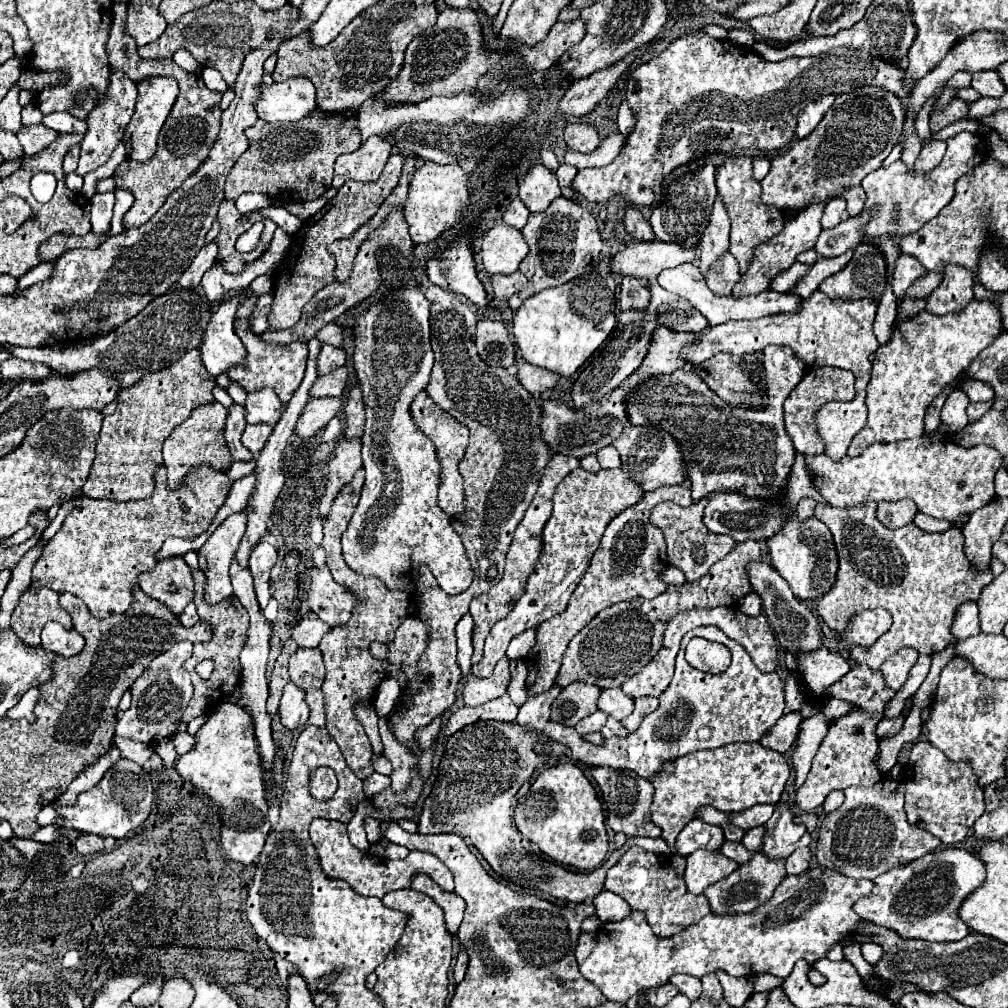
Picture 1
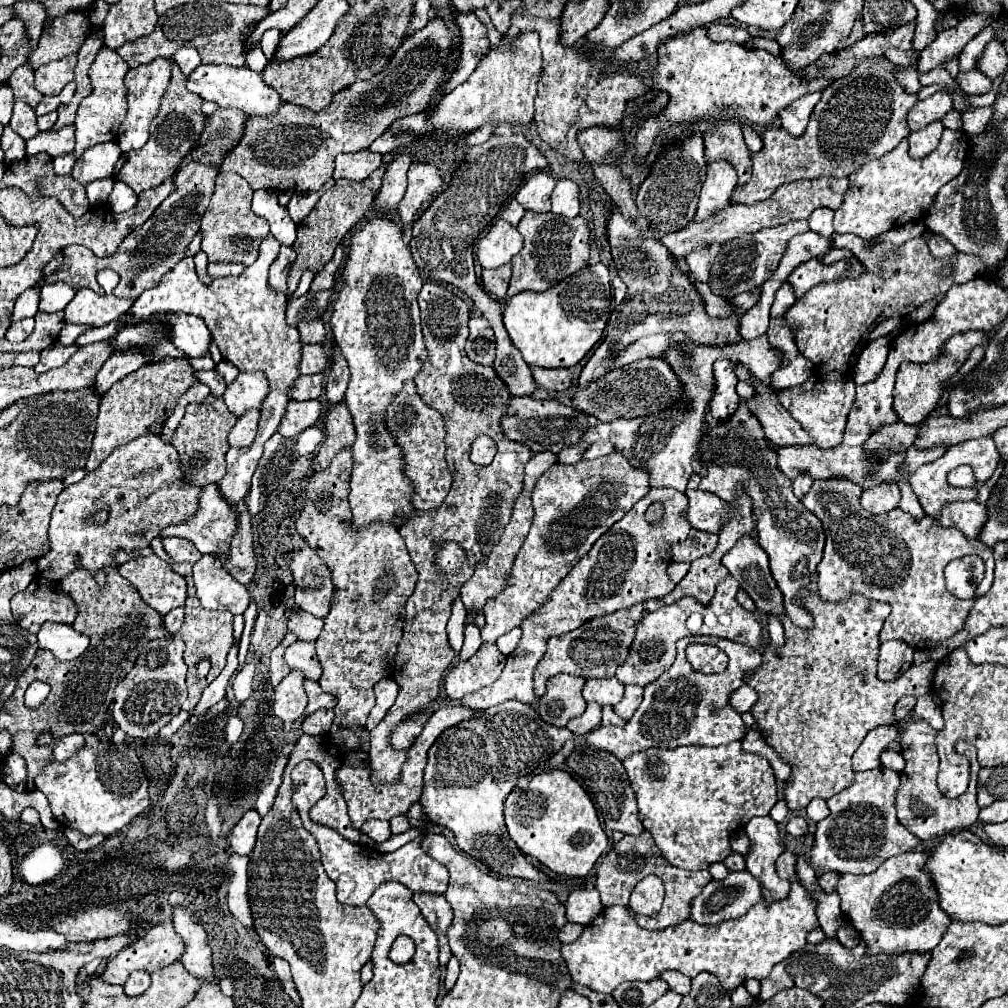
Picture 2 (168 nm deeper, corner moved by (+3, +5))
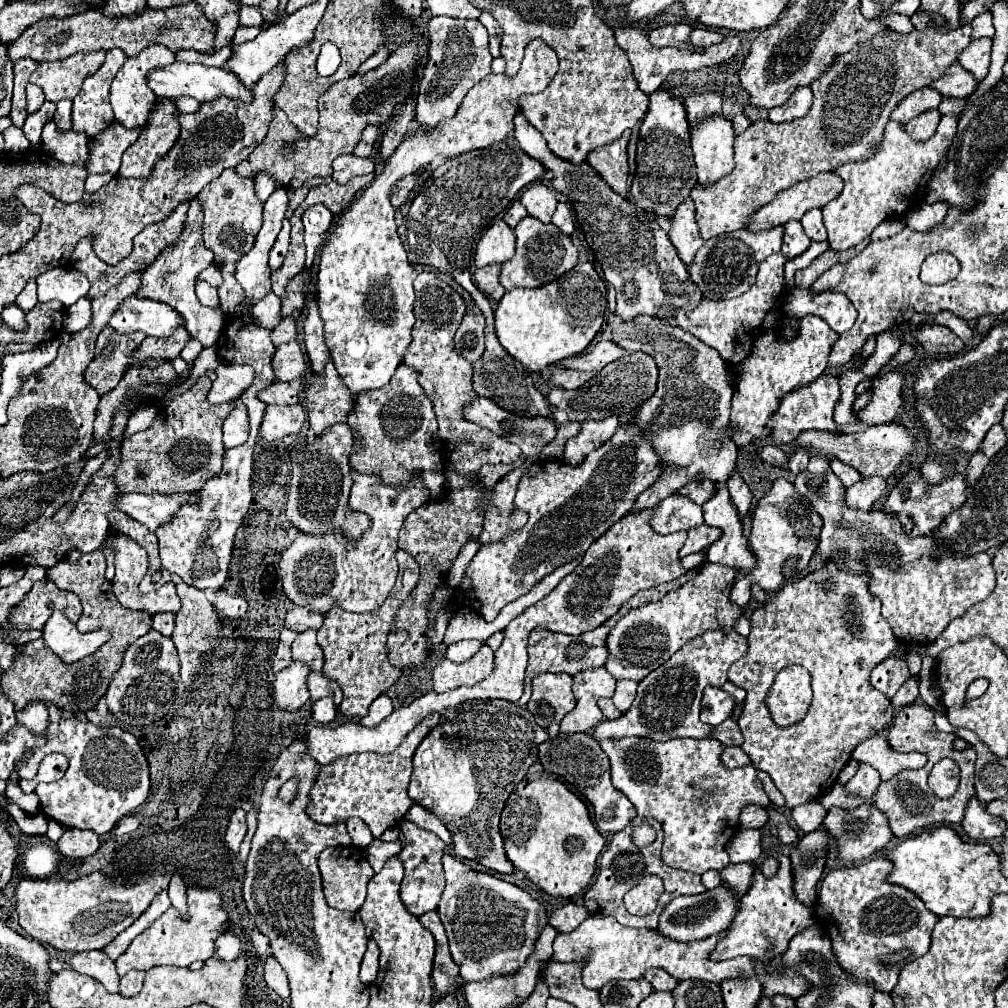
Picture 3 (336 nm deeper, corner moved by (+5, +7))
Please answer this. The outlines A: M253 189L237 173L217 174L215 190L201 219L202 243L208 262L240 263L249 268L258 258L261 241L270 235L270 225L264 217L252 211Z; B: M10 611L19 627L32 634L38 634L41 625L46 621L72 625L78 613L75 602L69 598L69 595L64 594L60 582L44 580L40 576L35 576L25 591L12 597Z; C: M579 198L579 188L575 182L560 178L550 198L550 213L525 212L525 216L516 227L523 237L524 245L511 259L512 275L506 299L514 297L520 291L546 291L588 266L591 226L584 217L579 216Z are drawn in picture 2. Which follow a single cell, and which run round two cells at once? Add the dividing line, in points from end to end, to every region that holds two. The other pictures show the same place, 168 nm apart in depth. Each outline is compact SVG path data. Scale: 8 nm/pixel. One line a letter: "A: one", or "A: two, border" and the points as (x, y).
A: one
B: one
C: two, border (550, 213), (560, 214), (567, 218), (578, 216)

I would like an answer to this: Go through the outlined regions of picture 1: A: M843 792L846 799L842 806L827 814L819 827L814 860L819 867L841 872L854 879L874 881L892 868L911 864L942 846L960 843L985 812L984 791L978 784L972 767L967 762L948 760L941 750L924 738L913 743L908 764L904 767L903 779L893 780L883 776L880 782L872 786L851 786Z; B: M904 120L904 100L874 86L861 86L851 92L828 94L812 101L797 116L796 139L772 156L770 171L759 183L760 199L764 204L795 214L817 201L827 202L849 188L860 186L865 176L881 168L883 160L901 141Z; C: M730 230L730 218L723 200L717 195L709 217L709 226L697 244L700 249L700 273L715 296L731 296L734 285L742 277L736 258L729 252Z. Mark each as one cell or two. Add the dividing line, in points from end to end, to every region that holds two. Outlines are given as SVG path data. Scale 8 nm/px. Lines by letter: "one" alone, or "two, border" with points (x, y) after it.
A: two, border (903, 779), (903, 810), (907, 821), (927, 829), (943, 845)
B: two, border (837, 95), (812, 131), (805, 137), (796, 138)
C: two, border (728, 251), (708, 269), (705, 276)

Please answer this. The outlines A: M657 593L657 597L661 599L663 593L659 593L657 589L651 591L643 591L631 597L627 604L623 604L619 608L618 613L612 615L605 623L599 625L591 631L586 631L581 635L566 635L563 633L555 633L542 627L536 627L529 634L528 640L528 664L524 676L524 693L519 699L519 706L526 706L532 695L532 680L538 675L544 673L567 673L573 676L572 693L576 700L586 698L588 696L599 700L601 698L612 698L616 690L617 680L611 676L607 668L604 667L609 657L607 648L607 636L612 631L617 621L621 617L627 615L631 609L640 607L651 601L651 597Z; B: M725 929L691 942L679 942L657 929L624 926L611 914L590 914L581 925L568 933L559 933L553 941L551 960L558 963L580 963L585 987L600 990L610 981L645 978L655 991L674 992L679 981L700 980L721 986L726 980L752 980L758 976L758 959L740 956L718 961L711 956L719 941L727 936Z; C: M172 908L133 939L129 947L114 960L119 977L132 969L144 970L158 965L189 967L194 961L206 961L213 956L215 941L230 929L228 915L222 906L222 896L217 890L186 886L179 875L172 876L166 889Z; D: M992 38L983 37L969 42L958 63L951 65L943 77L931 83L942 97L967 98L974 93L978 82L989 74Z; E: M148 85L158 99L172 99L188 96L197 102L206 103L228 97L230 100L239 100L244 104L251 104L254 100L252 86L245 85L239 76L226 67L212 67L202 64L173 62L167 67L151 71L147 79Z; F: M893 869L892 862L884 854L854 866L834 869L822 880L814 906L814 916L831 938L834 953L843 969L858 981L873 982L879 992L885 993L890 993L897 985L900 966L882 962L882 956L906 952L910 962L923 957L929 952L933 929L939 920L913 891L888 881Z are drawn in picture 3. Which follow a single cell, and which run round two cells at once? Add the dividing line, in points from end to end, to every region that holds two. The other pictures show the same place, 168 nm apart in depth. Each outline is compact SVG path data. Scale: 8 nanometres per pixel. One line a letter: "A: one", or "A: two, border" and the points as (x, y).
A: two, border (603, 666), (581, 670), (573, 676)
B: two, border (643, 977), (642, 975), (649, 968), (660, 967), (679, 980)
C: two, border (188, 886), (186, 903), (189, 917), (183, 920), (172, 908)
D: two, border (958, 61), (968, 71), (978, 81)
E: one
F: one

